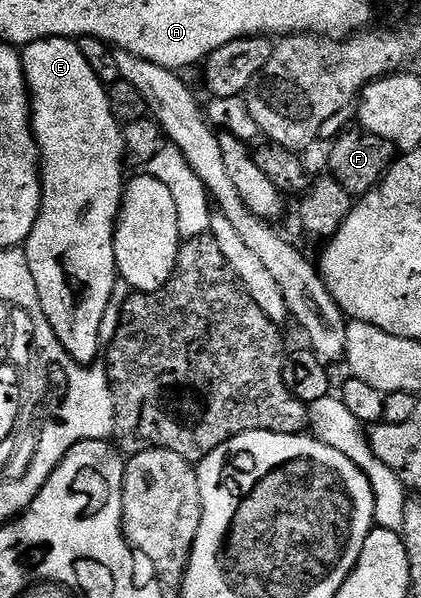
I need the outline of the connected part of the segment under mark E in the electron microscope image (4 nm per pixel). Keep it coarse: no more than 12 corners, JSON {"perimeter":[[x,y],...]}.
{"perimeter":[[65,36],[22,49],[43,204],[27,269],[100,359],[124,129]]}

